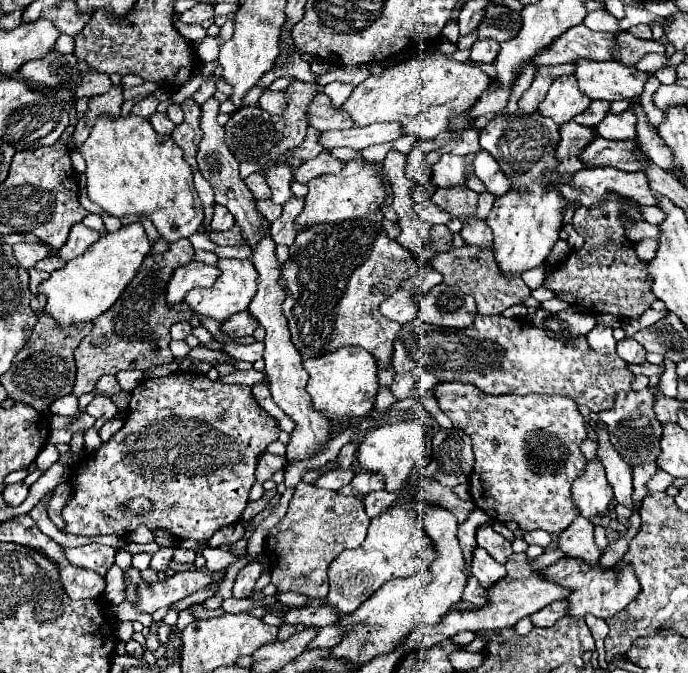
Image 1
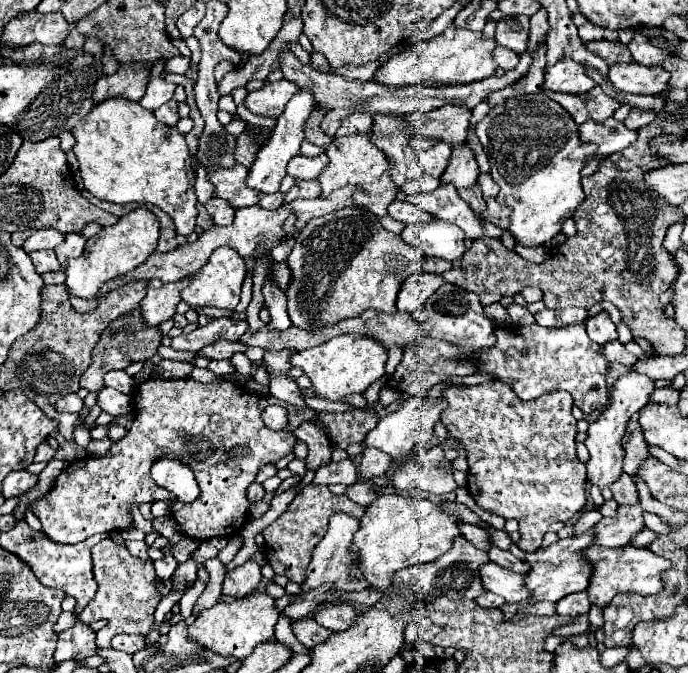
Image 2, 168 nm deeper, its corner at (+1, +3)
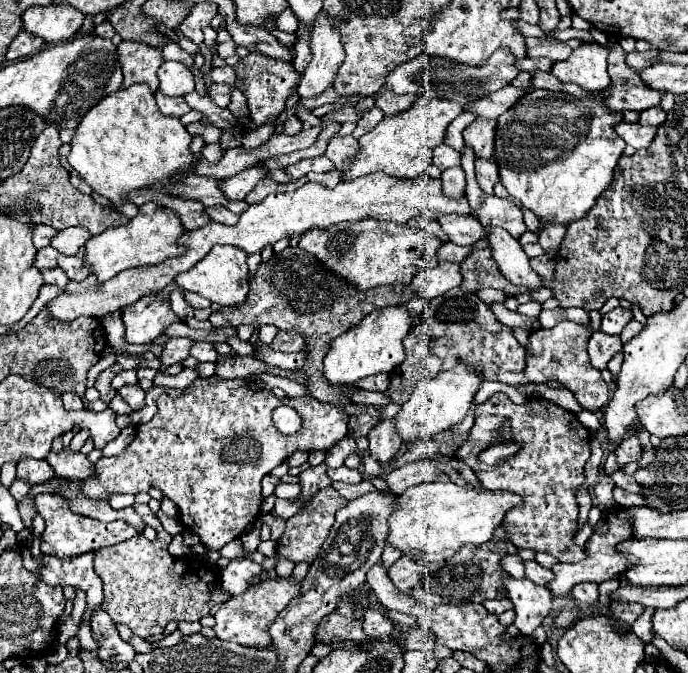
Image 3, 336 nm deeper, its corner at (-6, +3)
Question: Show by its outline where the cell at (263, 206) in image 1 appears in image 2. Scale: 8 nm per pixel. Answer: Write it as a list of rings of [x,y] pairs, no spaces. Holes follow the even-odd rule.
[[[278,191],[274,195],[264,195],[264,193],[260,195],[260,207],[264,207],[264,209],[278,209],[282,203],[284,203],[282,191]]]

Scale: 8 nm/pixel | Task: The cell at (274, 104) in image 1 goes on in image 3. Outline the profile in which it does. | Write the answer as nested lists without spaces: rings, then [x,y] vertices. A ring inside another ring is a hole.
[[[251,53],[249,57],[243,57],[235,65],[235,69],[237,69],[237,75],[247,85],[245,97],[247,97],[247,105],[249,105],[249,111],[251,111],[251,119],[257,125],[263,125],[267,119],[277,117],[285,109],[287,99],[295,91],[295,85],[299,85],[299,77],[301,77],[291,63],[277,61],[277,59],[267,59],[265,55],[259,55],[259,53]]]

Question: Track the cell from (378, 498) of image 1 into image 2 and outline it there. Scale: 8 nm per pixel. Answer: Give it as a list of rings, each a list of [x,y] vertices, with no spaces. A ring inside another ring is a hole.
[[[358,481],[350,487],[346,487],[344,495],[354,501],[356,505],[362,505],[362,507],[368,507],[368,503],[372,503],[376,497],[378,497],[378,491],[372,483],[364,483],[364,481]]]

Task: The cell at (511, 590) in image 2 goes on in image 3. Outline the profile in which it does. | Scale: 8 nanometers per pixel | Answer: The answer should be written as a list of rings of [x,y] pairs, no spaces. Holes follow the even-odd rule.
[[[503,579],[507,597],[515,605],[515,625],[523,635],[531,635],[551,611],[551,593],[547,587],[539,587],[529,579]]]

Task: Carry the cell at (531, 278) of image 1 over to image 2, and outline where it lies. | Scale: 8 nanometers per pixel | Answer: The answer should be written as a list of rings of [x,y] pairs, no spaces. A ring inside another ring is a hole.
[[[516,243],[516,253],[528,261],[534,261],[534,263],[542,263],[546,259],[544,247],[524,247],[524,245]]]

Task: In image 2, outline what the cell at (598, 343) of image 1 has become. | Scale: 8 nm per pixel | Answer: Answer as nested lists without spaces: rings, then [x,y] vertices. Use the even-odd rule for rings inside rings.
[[[600,311],[598,315],[590,317],[586,321],[586,329],[588,329],[590,339],[596,341],[598,345],[606,343],[606,341],[612,341],[612,339],[618,339],[616,325],[612,323],[612,319],[610,319],[610,315],[606,311]]]

